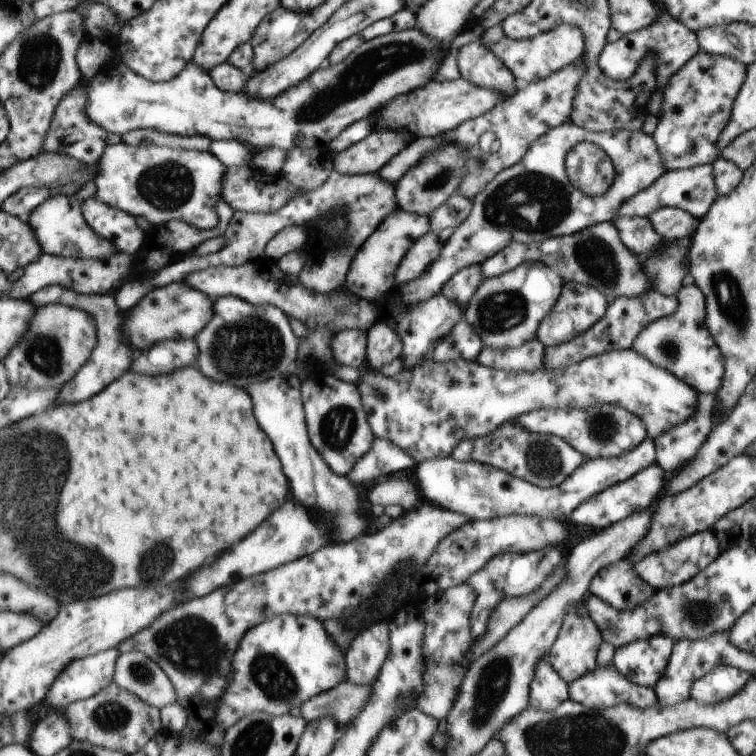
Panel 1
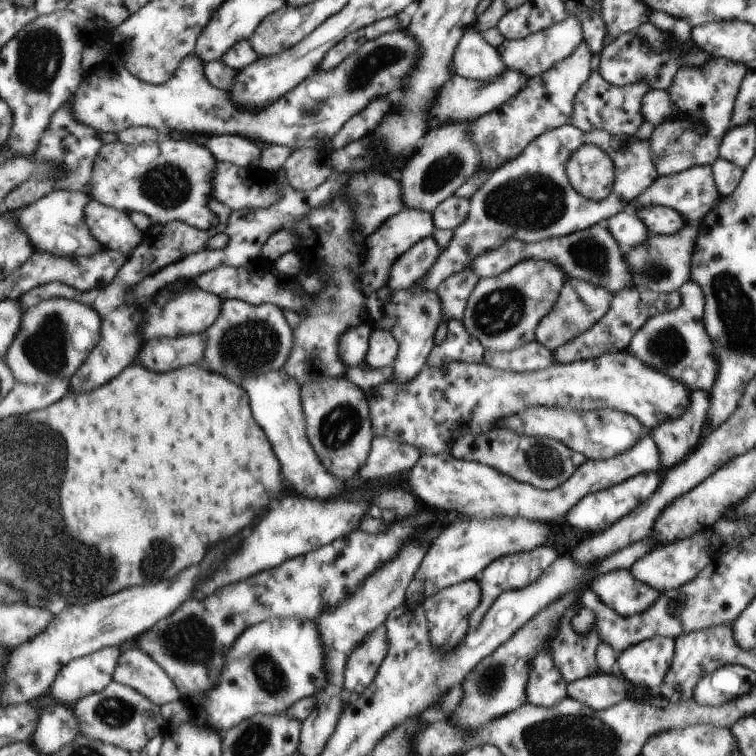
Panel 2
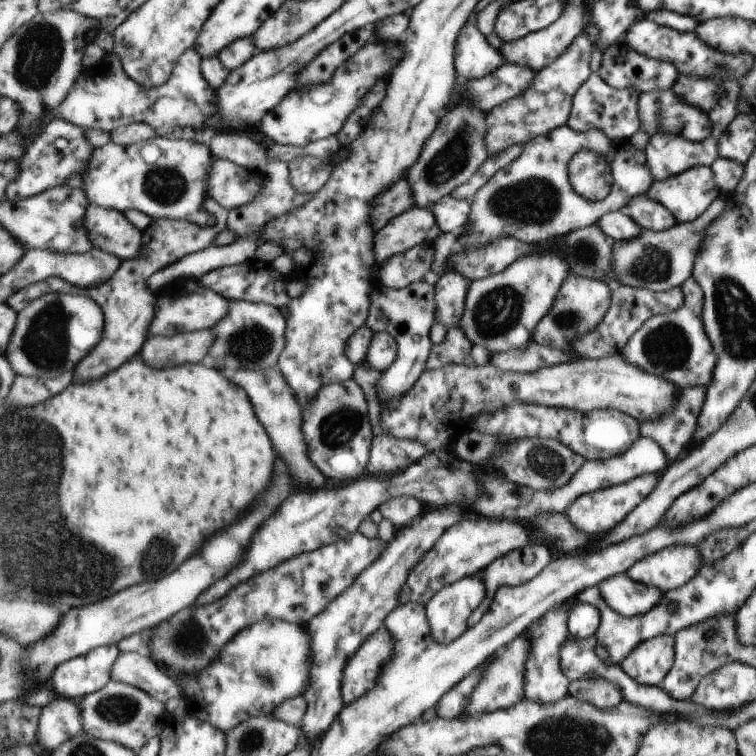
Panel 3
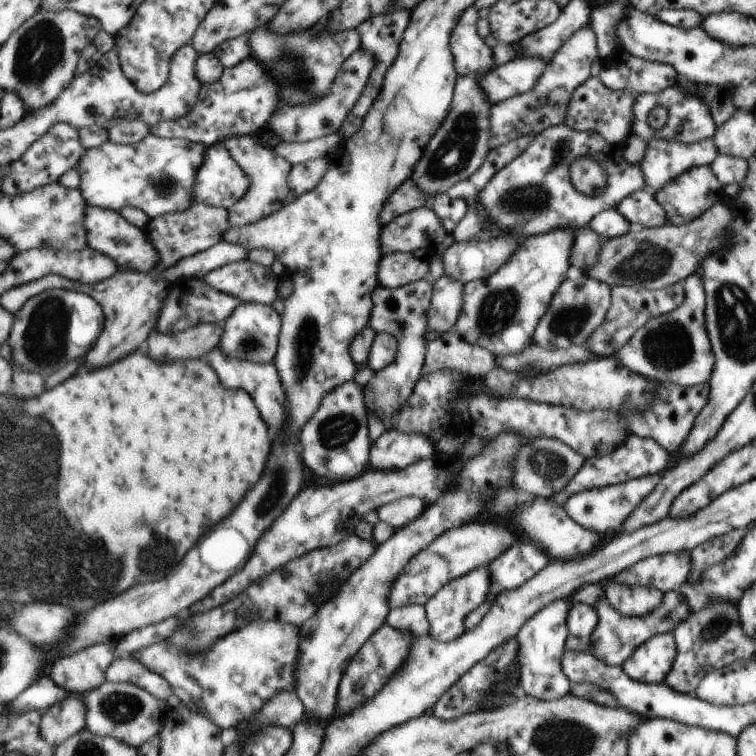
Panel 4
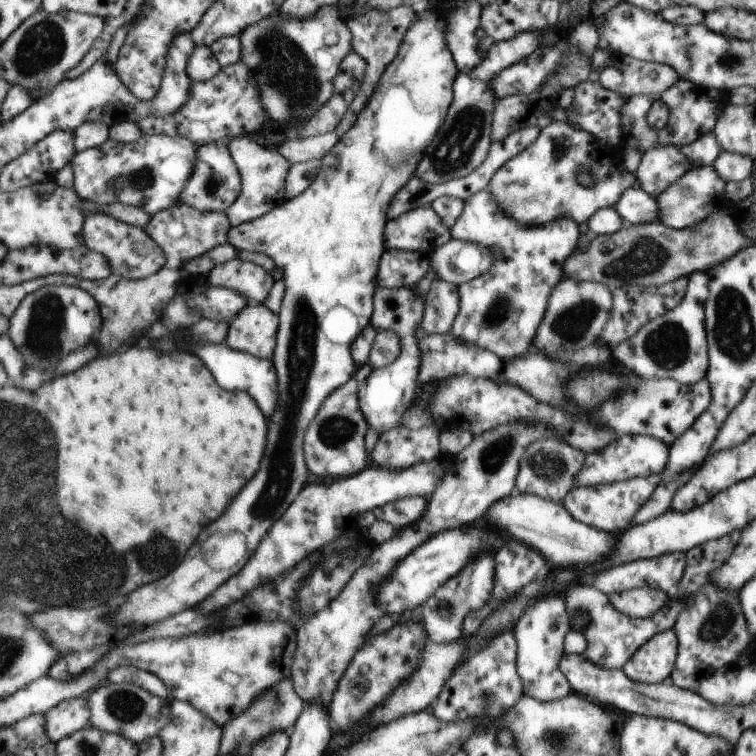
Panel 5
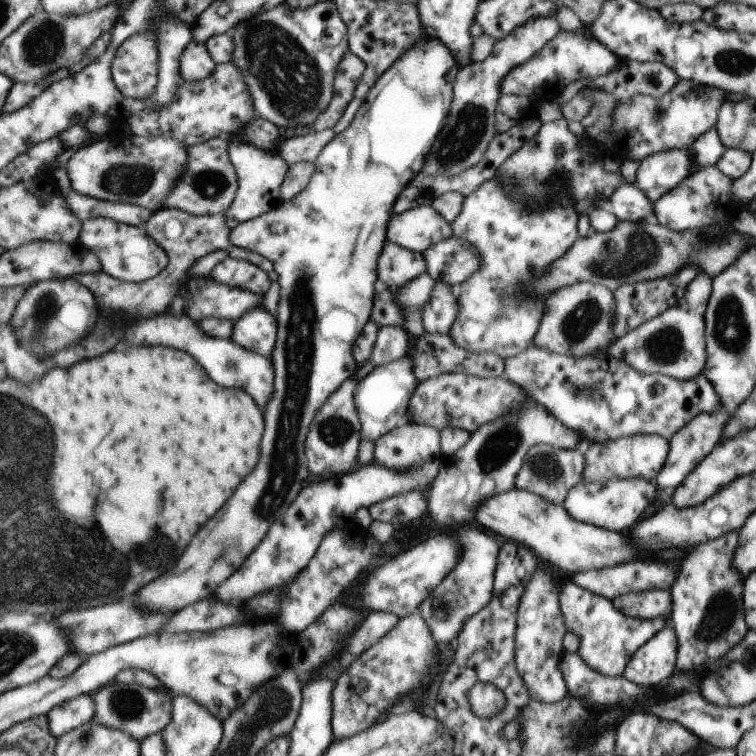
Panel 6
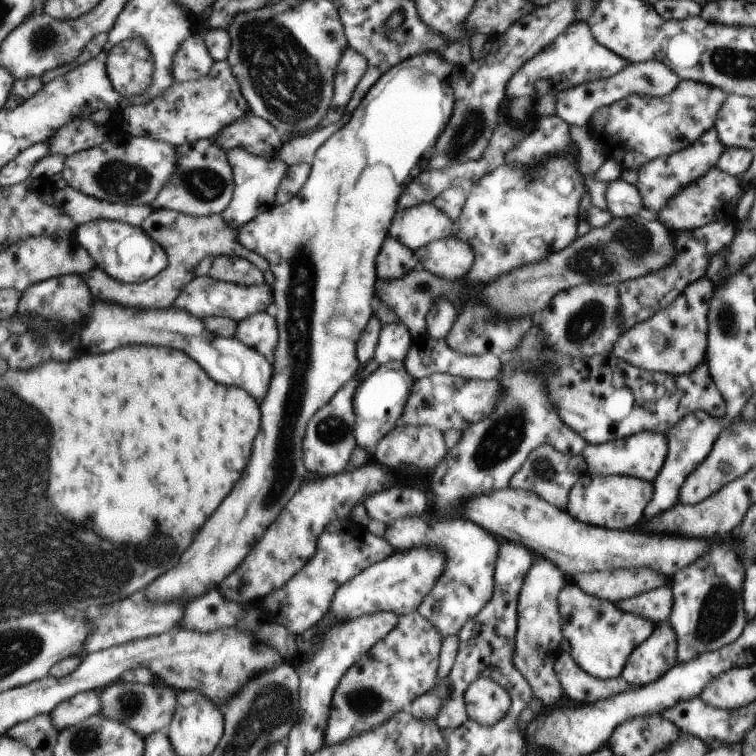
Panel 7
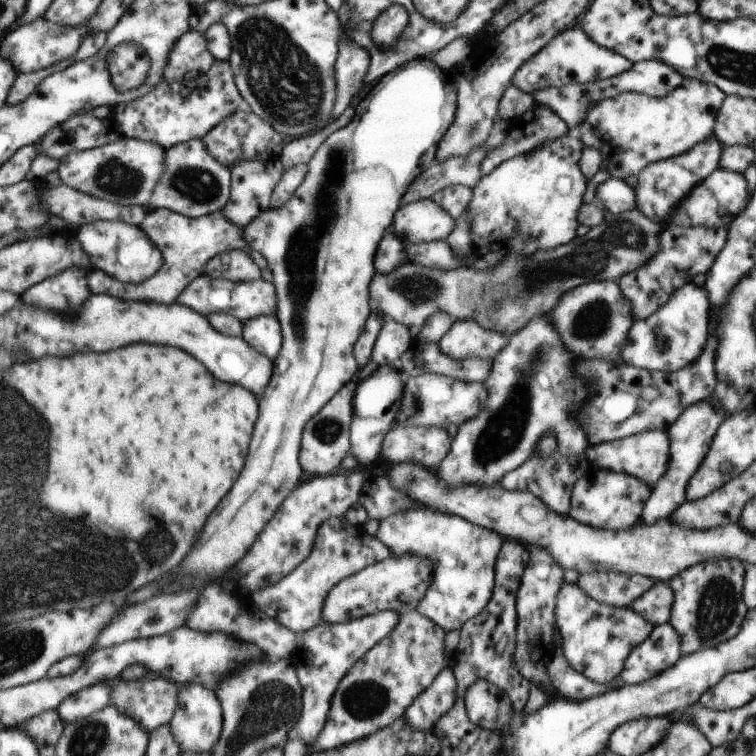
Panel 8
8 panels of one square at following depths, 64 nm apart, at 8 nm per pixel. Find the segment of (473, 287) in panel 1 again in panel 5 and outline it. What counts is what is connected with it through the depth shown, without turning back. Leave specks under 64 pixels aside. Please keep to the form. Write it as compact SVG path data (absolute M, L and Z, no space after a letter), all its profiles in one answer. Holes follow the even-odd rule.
M436 279L427 298L423 300L423 318L419 326L428 335L450 333L458 312L458 287Z

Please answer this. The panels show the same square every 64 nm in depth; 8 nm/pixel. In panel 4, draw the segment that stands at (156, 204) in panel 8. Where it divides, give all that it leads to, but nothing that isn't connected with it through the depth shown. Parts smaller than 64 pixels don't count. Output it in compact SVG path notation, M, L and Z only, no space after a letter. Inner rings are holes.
M224 141L207 148L205 164L197 174L196 186L193 189L193 202L203 203L210 207L223 207L229 212L248 196L251 188L251 177L232 157Z

